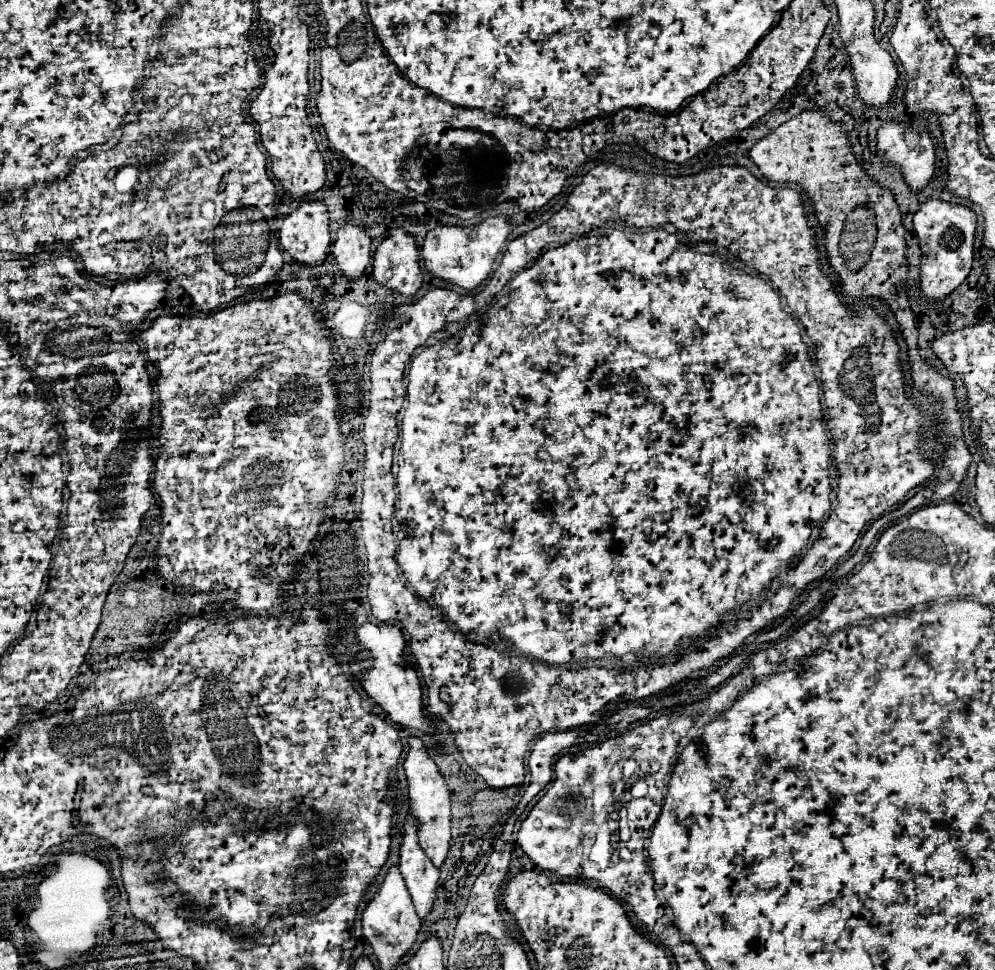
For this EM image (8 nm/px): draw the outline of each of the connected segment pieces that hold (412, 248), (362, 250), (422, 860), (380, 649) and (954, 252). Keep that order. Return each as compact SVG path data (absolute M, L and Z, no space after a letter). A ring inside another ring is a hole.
M396 228L378 246L374 254L372 276L376 282L394 292L400 292L408 298L416 296L422 286L422 270L418 260L418 246L408 232Z
M346 222L336 236L332 256L350 282L360 280L370 268L370 236L354 222Z
M412 816L406 818L404 826L404 842L400 848L400 874L412 896L418 918L424 920L436 900L438 868L430 864L428 856L424 856L424 850L418 846L418 828Z
M364 624L362 628L358 628L358 642L368 652L370 660L368 662L352 660L350 662L350 670L362 682L364 690L368 692L368 696L396 724L400 724L404 728L416 728L416 730L422 730L424 734L432 736L436 732L436 728L434 728L432 720L424 714L422 690L420 690L420 680L416 676L416 670L412 670L410 662L404 658L406 640L402 636L400 626L396 626L396 624L384 624L384 626ZM364 666L370 666L370 670L364 670Z
M928 200L914 214L914 232L920 244L920 294L934 302L944 300L952 294L970 274L974 260L974 232L976 232L976 214L960 204L950 204L944 200Z

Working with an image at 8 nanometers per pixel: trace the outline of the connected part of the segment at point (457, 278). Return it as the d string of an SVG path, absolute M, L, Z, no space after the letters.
M504 216L486 218L482 224L464 226L464 228L436 226L424 238L424 246L422 246L424 268L432 276L436 276L444 282L452 282L464 290L474 290L488 278L488 274L492 270L492 262L496 260L508 234L510 234L510 222Z

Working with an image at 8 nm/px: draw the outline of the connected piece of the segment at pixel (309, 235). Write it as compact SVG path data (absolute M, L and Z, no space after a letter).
M302 202L292 214L282 220L280 246L290 258L304 266L318 266L328 256L328 246L332 244L328 210L316 202Z

